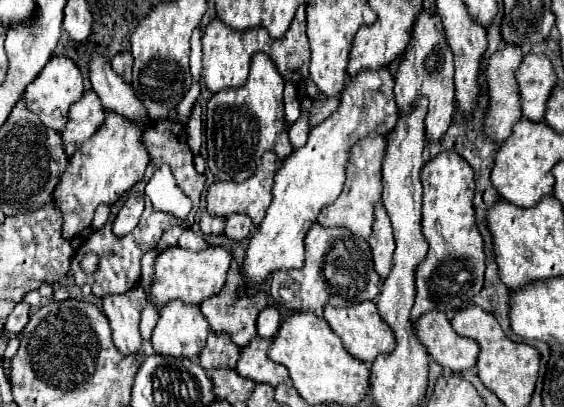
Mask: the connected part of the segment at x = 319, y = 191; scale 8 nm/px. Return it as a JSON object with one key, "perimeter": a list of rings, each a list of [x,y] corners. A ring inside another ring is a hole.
{"perimeter":[[[388,69],[362,71],[350,81],[350,87],[342,93],[338,109],[316,125],[308,143],[296,149],[278,169],[274,177],[272,203],[266,217],[248,239],[246,257],[242,263],[244,289],[262,285],[270,273],[278,269],[300,269],[304,265],[304,233],[316,223],[316,217],[324,205],[330,205],[340,195],[344,185],[344,165],[348,149],[368,133],[388,135],[398,121],[398,107],[394,101],[394,77]]]}

